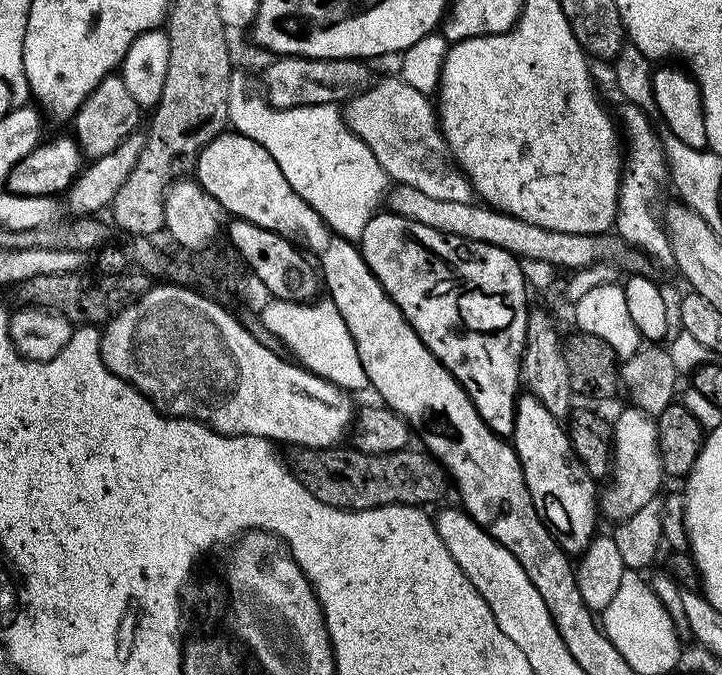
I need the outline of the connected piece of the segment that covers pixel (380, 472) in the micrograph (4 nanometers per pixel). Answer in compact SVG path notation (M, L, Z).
M351 446L296 448L290 467L304 489L331 508L361 512L391 504L429 506L435 500L442 499L447 488L449 491L450 477L426 450L412 451L370 454L357 452Z

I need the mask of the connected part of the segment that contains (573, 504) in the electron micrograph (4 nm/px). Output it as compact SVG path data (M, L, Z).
M531 394L516 397L516 417L510 443L516 449L516 456L534 502L538 518L548 527L548 533L558 542L563 552L582 554L588 543L597 535L598 484L587 473L586 466L572 451L571 438L565 425L538 398Z

